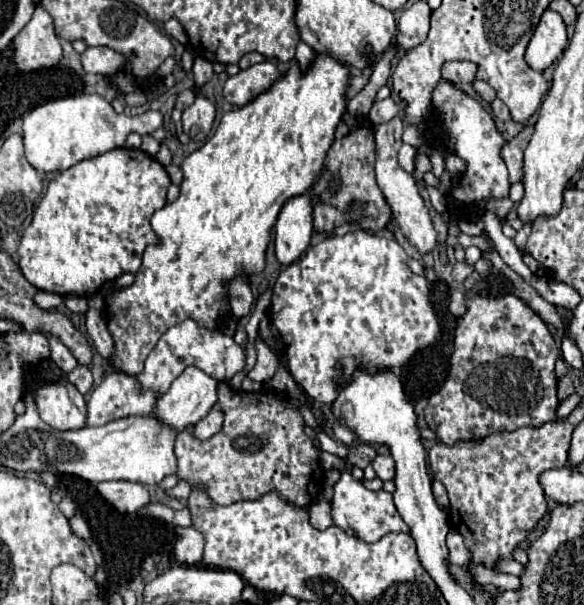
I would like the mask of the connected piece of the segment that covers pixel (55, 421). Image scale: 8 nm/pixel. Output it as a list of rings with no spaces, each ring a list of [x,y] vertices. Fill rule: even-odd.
[[[68,381],[50,383],[36,391],[36,407],[44,423],[52,429],[86,427],[86,401]]]

